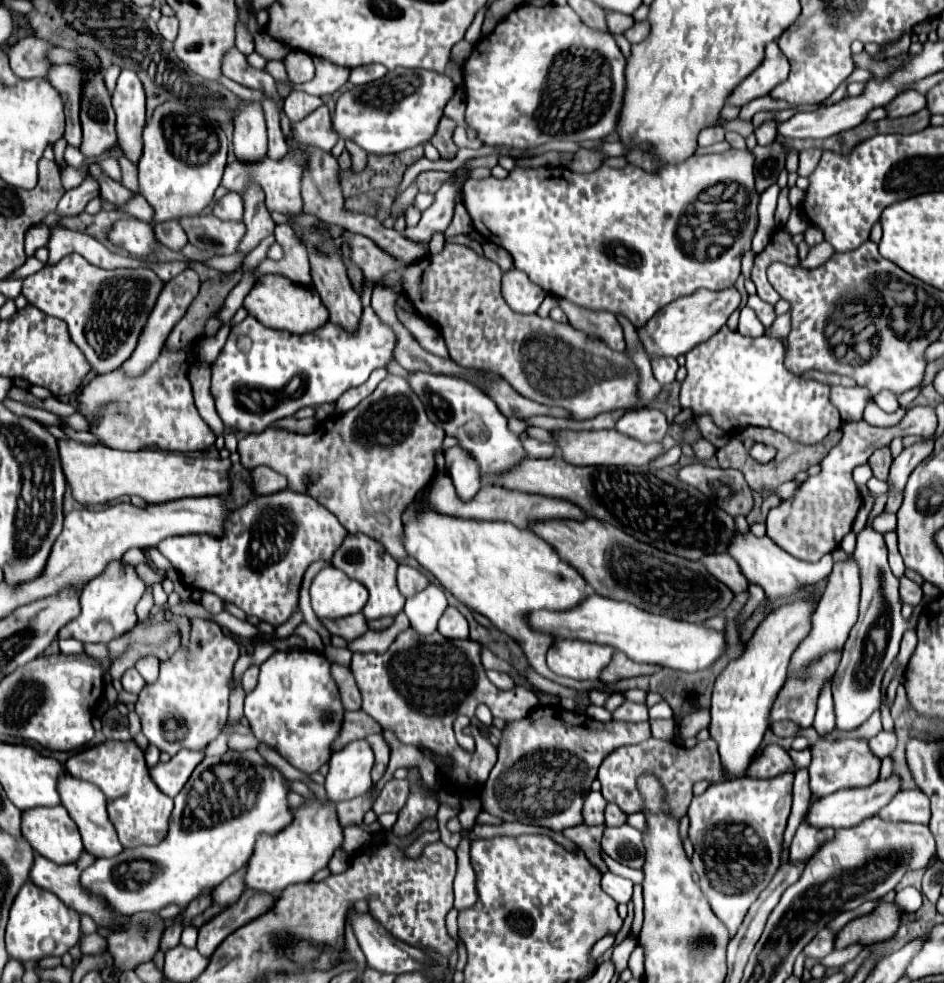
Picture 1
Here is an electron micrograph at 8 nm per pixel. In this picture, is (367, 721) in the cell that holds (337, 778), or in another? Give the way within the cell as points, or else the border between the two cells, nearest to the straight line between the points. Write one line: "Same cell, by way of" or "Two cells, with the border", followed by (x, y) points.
Two cells, with the border (332, 753), (338, 752), (339, 750), (341, 750), (341, 748), (344, 748), (349, 742), (353, 742), (353, 740), (360, 740), (363, 738), (367, 739)

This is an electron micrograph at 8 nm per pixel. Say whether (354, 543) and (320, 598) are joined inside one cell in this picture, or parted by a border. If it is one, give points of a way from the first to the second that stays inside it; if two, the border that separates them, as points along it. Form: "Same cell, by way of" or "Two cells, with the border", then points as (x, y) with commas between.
Two cells, with the border (331, 565), (347, 574), (349, 578), (354, 578), (361, 582), (368, 590), (367, 603), (360, 613)

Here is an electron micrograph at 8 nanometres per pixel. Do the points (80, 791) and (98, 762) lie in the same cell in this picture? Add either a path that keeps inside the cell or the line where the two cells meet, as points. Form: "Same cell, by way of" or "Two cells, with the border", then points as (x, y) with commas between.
Two cells, with the border (66, 773), (98, 786), (108, 800)

